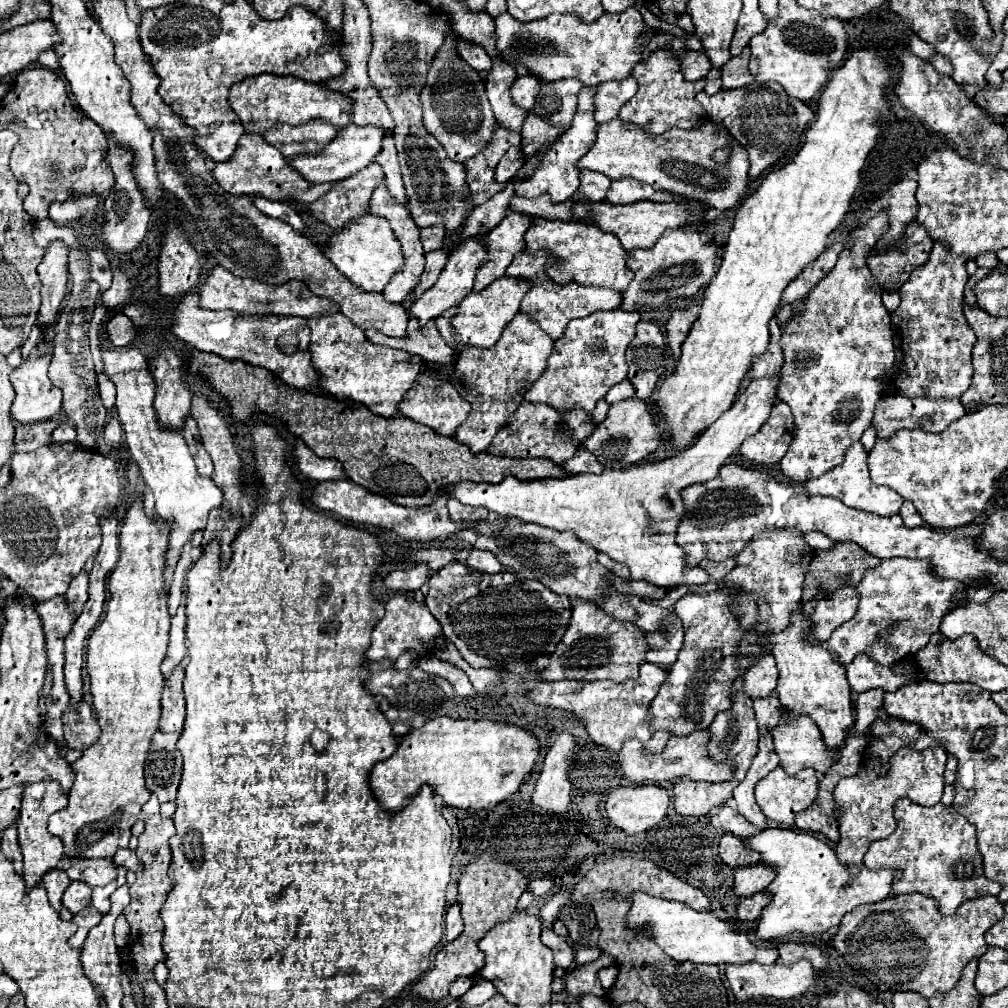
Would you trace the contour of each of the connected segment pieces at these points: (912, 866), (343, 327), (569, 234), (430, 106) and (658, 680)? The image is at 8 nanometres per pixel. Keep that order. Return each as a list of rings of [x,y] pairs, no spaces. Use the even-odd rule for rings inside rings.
[[[900,798],[894,804],[894,816],[898,828],[886,840],[876,840],[870,844],[864,864],[870,870],[898,870],[900,876],[892,882],[892,894],[910,894],[920,892],[938,902],[940,914],[954,914],[956,908],[972,898],[980,896],[998,896],[1000,884],[984,876],[982,856],[978,852],[976,828],[958,814],[952,806],[936,804],[932,808],[914,804],[908,798]]]
[[[326,314],[320,318],[308,318],[312,332],[310,354],[312,368],[318,372],[318,386],[334,398],[356,400],[378,416],[394,416],[398,404],[408,388],[412,388],[420,372],[420,356],[412,356],[404,350],[370,344],[364,330],[354,326],[344,314]]]
[[[534,218],[534,222],[524,234],[524,240],[524,252],[534,254],[538,250],[546,250],[548,254],[552,254],[552,260],[546,266],[546,274],[556,284],[576,282],[583,287],[626,288],[632,282],[632,272],[626,268],[628,252],[622,248],[620,240],[616,240],[614,234],[602,232],[596,226]]]
[[[450,34],[444,38],[444,44],[430,64],[420,102],[424,110],[424,128],[444,146],[452,160],[464,162],[488,146],[488,140],[496,130],[496,118],[486,96],[484,80],[474,68],[460,60],[456,42]]]
[[[644,662],[640,666],[640,676],[636,682],[632,682],[632,680],[628,680],[624,684],[616,684],[616,682],[574,682],[574,680],[540,682],[526,694],[526,698],[530,702],[540,704],[540,706],[552,706],[552,708],[572,712],[584,724],[590,738],[600,746],[606,746],[606,748],[618,752],[622,748],[624,740],[636,738],[644,744],[644,748],[648,748],[648,752],[658,752],[668,742],[670,734],[668,732],[656,732],[654,736],[650,734],[650,730],[648,730],[648,708],[650,708],[650,702],[654,700],[658,688],[666,680],[666,674],[668,672],[664,668],[650,664],[650,662]]]

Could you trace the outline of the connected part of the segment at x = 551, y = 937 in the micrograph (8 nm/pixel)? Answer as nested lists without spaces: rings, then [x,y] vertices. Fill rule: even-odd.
[[[544,926],[544,928],[542,928],[542,942],[554,952],[556,966],[560,966],[560,968],[570,968],[570,964],[572,964],[572,960],[574,960],[574,950],[572,950],[572,946],[570,946],[564,938],[560,938],[558,934],[554,934],[552,928]]]

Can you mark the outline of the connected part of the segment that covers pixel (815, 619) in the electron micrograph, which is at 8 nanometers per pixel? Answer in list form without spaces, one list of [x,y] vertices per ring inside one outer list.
[[[842,588],[832,592],[830,596],[822,598],[816,604],[814,614],[810,616],[810,632],[812,640],[826,642],[828,636],[846,620],[850,620],[856,612],[856,590],[854,588]]]

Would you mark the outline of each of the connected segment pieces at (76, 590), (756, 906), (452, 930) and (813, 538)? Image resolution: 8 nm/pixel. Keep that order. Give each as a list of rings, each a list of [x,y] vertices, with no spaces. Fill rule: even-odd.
[[[84,572],[72,580],[68,592],[64,594],[64,600],[70,604],[74,614],[80,616],[80,612],[84,608],[84,602],[88,600],[88,576]]]
[[[758,892],[752,898],[740,900],[740,904],[736,908],[736,918],[740,922],[752,922],[752,920],[756,920],[760,916],[760,912],[762,912],[762,908],[764,908],[766,902],[768,902],[768,896],[764,892]]]
[[[452,904],[450,910],[446,912],[446,940],[452,942],[454,938],[458,938],[462,934],[462,916],[460,916],[460,906]]]
[[[806,532],[804,540],[808,540],[808,546],[812,550],[824,550],[824,548],[832,548],[834,546],[834,542],[828,540],[822,532]]]

